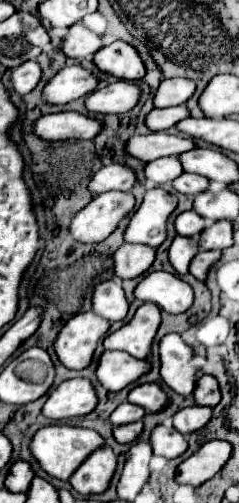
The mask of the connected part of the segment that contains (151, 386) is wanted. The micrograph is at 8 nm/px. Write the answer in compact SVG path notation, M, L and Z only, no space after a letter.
M142 383L130 389L128 401L134 405L144 407L148 413L156 413L166 405L166 393L160 389L158 383Z

